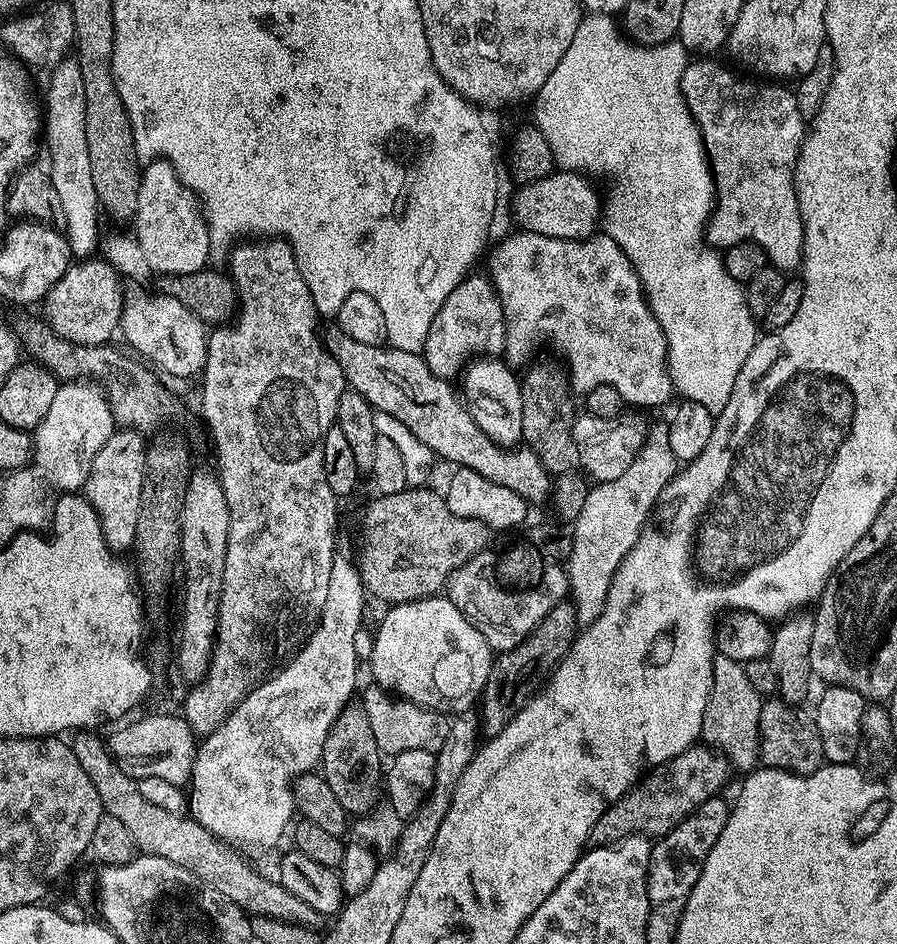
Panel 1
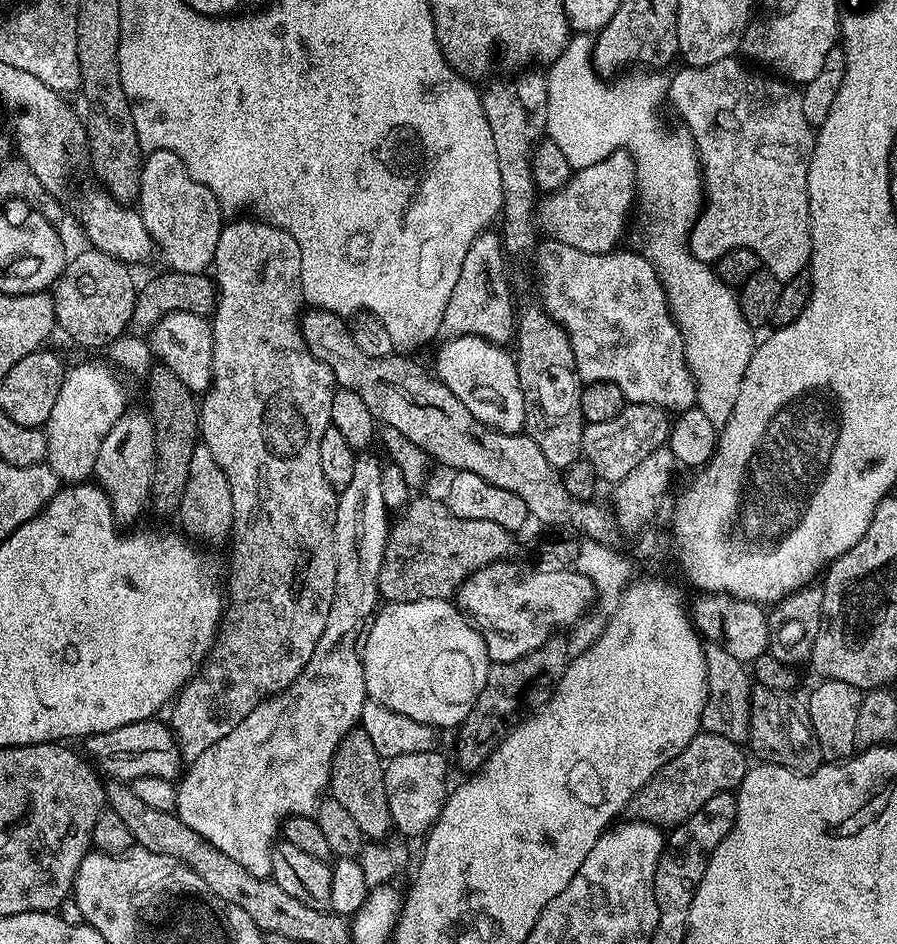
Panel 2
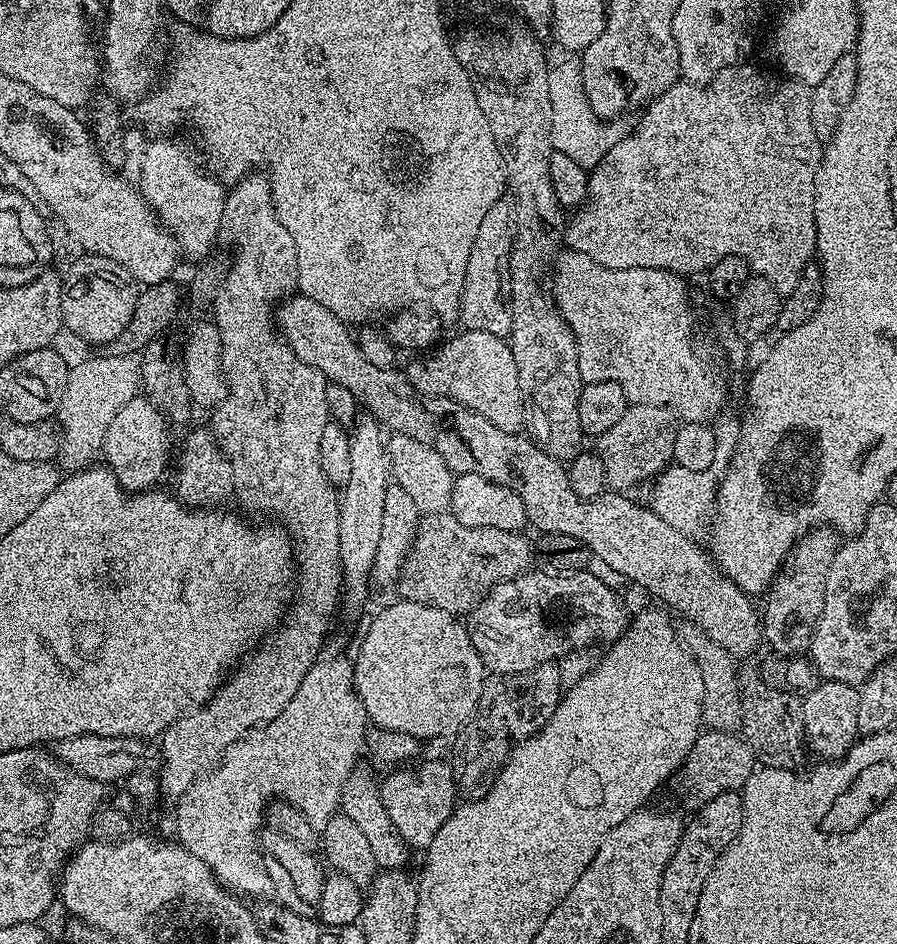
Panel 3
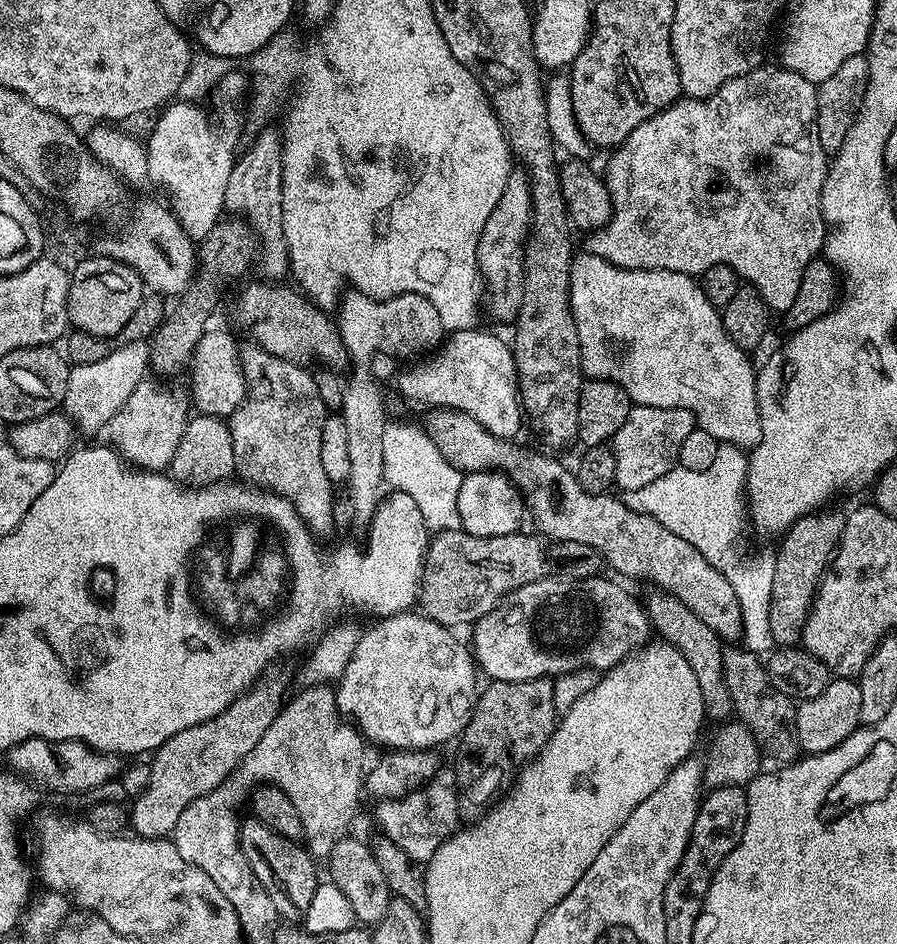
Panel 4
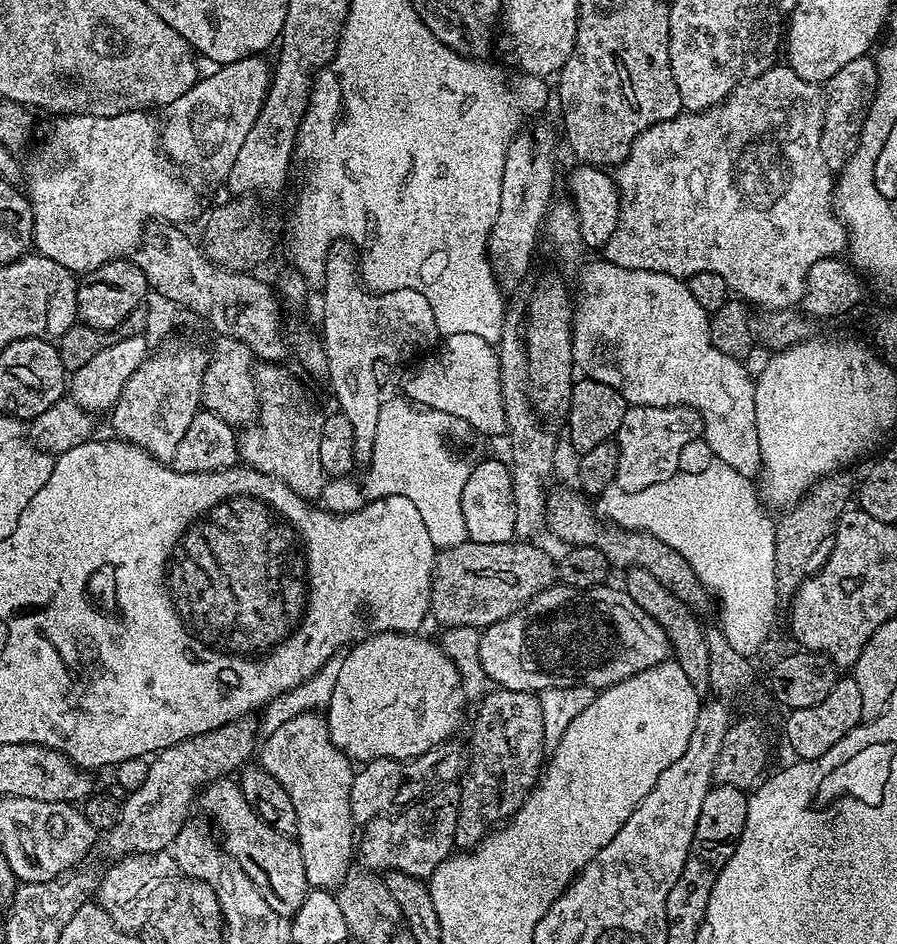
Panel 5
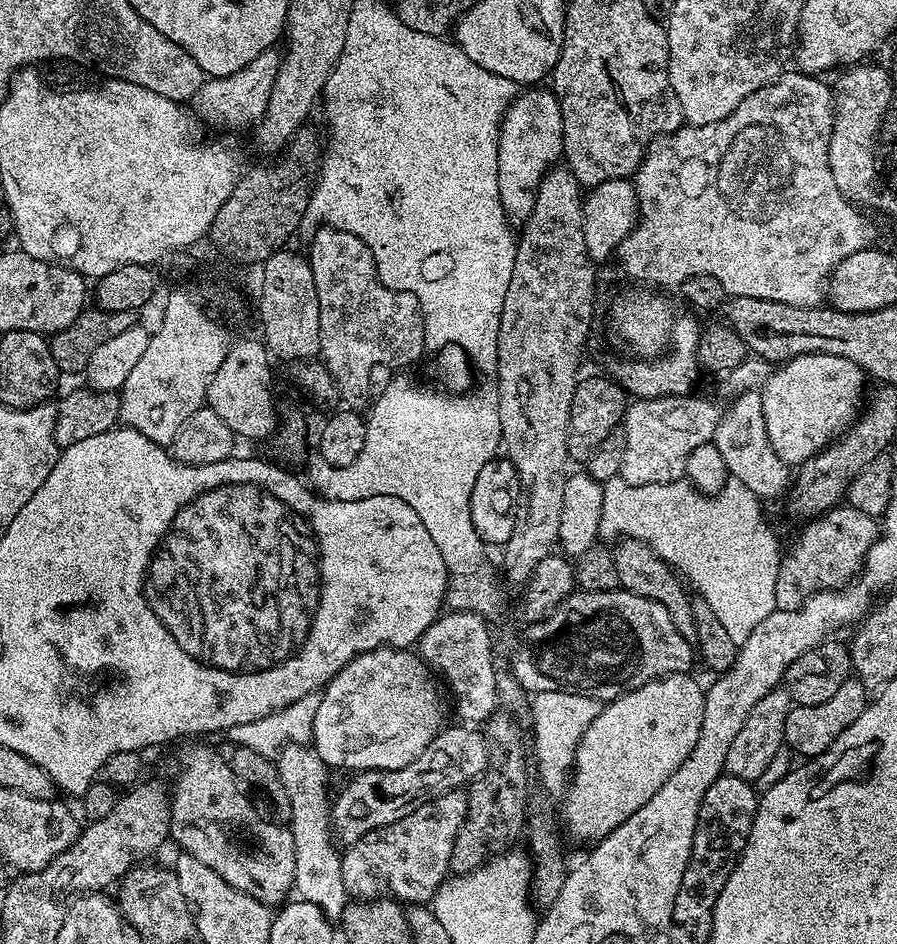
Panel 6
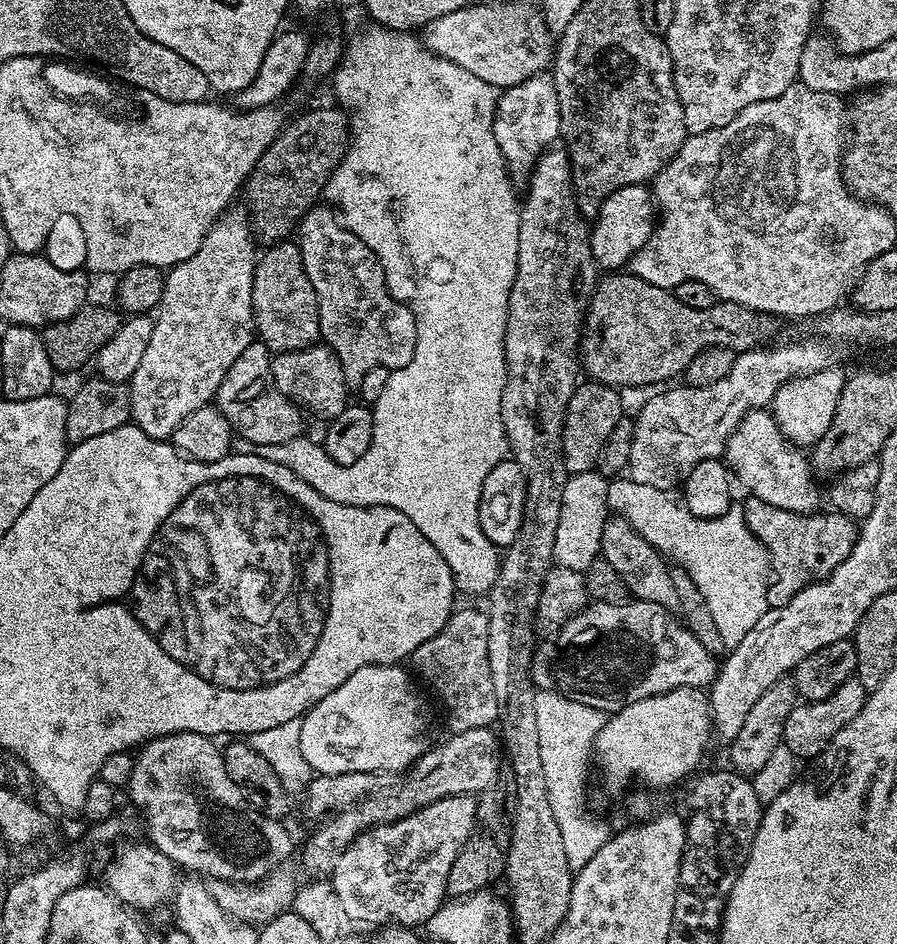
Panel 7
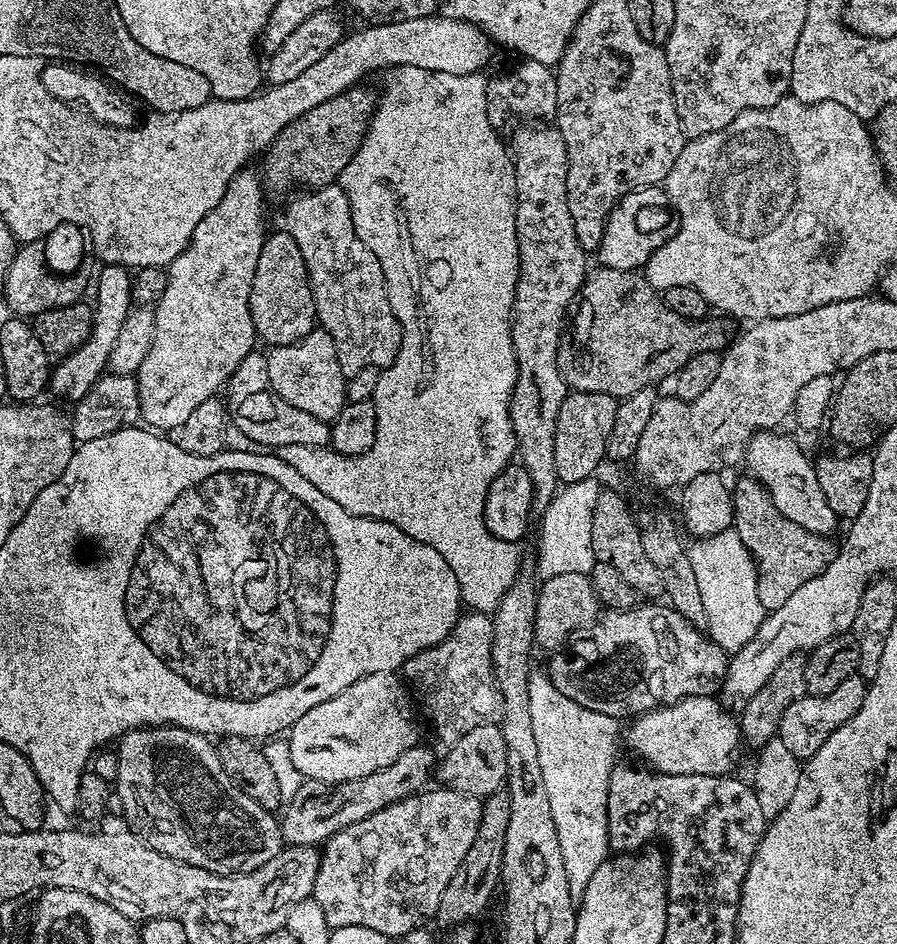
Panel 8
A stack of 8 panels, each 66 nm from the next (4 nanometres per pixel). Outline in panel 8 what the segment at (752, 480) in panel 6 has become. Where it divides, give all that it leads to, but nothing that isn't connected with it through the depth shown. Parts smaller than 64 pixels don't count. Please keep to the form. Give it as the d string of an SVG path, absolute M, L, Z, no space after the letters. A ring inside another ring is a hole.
M761 430L750 438L748 449L744 452L743 463L748 464L747 475L758 481L770 494L774 506L790 522L798 522L806 530L819 536L831 537L838 524L834 510L830 510L830 502L826 502L826 494L822 494L822 486L818 486L818 474L815 463L800 449L800 444L792 436L779 436L776 430Z

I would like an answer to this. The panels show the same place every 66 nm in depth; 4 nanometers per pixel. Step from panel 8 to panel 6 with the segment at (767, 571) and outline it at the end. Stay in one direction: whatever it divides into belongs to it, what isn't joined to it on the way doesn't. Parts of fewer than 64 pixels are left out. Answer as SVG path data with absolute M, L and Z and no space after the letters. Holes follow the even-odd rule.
M847 506L831 508L823 516L807 521L792 549L783 553L780 561L779 592L776 603L780 606L799 606L816 592L845 587L859 573L864 555L878 535L878 524L873 517Z

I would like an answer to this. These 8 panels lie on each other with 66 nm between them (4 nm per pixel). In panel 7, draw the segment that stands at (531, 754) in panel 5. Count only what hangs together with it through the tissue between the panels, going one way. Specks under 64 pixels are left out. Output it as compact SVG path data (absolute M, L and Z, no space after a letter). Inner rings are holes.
M497 790L479 793L476 802L476 825L466 838L466 846L454 858L454 866L450 866L447 895L452 898L463 898L473 892L483 892L493 887L496 879L503 877L508 862L510 838L512 837L512 812L510 804Z

